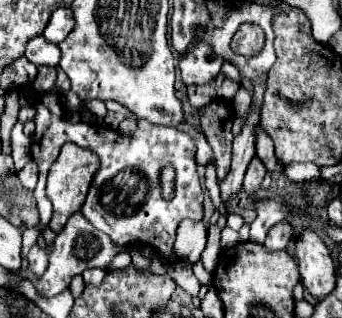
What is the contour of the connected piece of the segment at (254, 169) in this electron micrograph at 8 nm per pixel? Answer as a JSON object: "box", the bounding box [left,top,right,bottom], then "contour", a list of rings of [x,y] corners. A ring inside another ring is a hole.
{"box":[244,157,266,193],"contour":[[[254,157],[254,159],[250,161],[250,165],[248,165],[246,175],[244,175],[244,189],[246,189],[248,193],[256,193],[256,191],[260,189],[260,185],[262,185],[264,175],[266,175],[264,163],[262,163],[258,157]]]}

